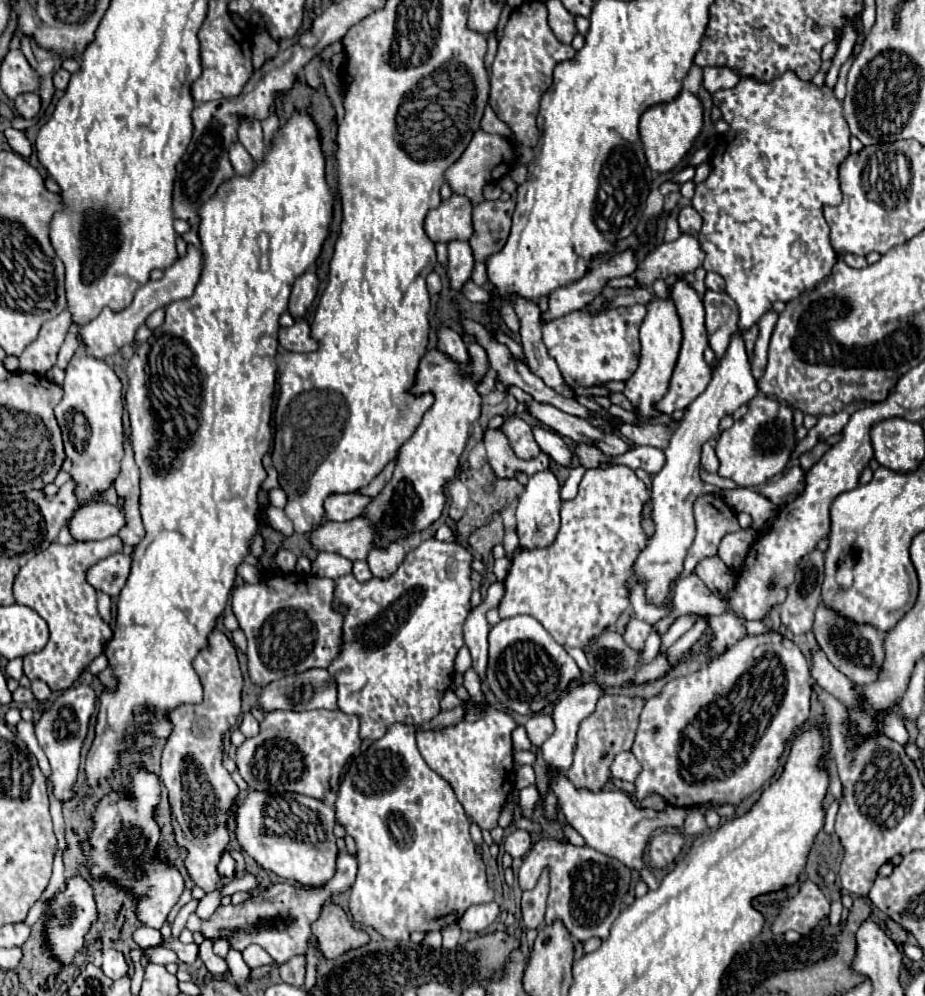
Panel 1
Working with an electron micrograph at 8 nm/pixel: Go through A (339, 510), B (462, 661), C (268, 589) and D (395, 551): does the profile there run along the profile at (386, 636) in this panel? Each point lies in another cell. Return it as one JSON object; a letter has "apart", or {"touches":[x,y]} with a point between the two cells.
{"A":"apart","B":{"touches":[455,658]},"C":{"touches":[340,624]},"D":{"touches":[394,571]}}

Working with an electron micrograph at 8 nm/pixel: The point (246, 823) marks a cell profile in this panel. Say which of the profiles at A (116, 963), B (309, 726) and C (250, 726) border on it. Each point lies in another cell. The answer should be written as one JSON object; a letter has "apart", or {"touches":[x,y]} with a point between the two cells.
{"A":"apart","B":{"touches":[312,797]},"C":"apart"}

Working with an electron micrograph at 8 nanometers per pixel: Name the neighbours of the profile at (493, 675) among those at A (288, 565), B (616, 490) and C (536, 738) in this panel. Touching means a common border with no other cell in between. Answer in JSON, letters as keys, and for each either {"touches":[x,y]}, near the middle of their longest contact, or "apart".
{"A":"apart","B":{"touches":[541,625]},"C":{"touches":[537,713]}}

